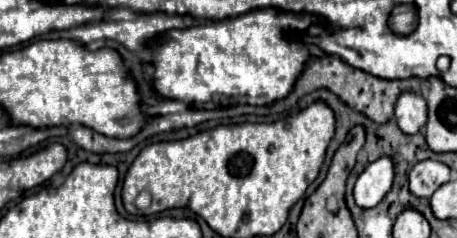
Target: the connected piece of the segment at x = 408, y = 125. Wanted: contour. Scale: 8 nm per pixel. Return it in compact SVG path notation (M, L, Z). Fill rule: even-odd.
M402 93L396 103L396 123L406 135L418 133L428 121L428 105L422 95Z

